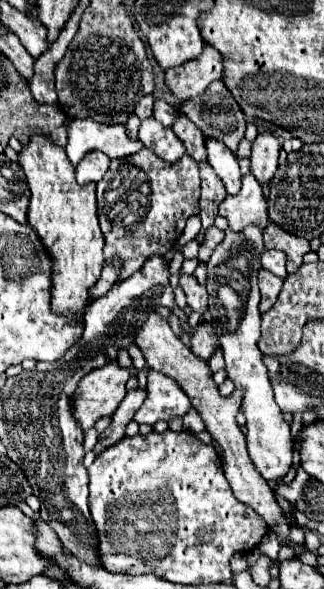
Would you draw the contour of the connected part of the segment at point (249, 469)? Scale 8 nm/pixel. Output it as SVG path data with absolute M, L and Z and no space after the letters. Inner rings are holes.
M151 313L147 317L143 327L135 333L135 345L141 349L141 353L143 353L143 357L145 357L149 367L153 367L155 371L159 371L159 373L171 377L173 381L177 381L177 385L187 393L187 397L191 399L193 409L199 411L199 415L201 415L201 419L205 423L205 429L211 433L211 437L215 441L219 441L219 445L225 451L223 469L225 469L225 477L227 477L227 481L229 481L229 485L233 489L233 495L241 503L247 503L249 507L253 507L267 521L269 529L279 537L279 541L283 541L291 527L289 527L287 519L283 517L281 507L275 501L275 495L273 495L271 487L263 481L263 477L259 477L259 471L255 469L255 465L253 465L253 461L251 461L251 457L247 453L245 435L241 433L241 429L239 429L239 425L235 421L235 415L237 415L239 405L241 405L241 391L233 391L233 395L229 395L229 397L219 395L219 389L213 383L213 377L211 377L211 371L209 371L207 363L197 359L179 341L179 337L169 327L167 319L161 317L159 313Z

